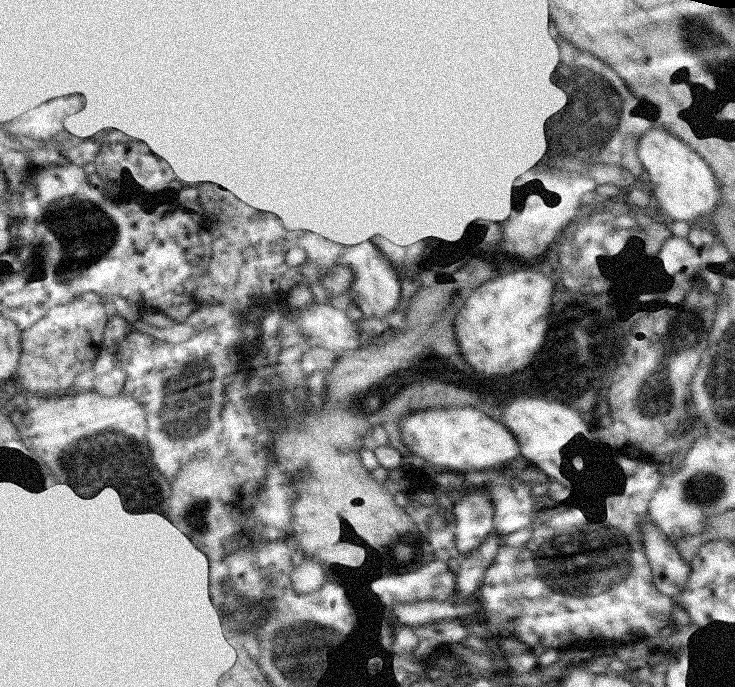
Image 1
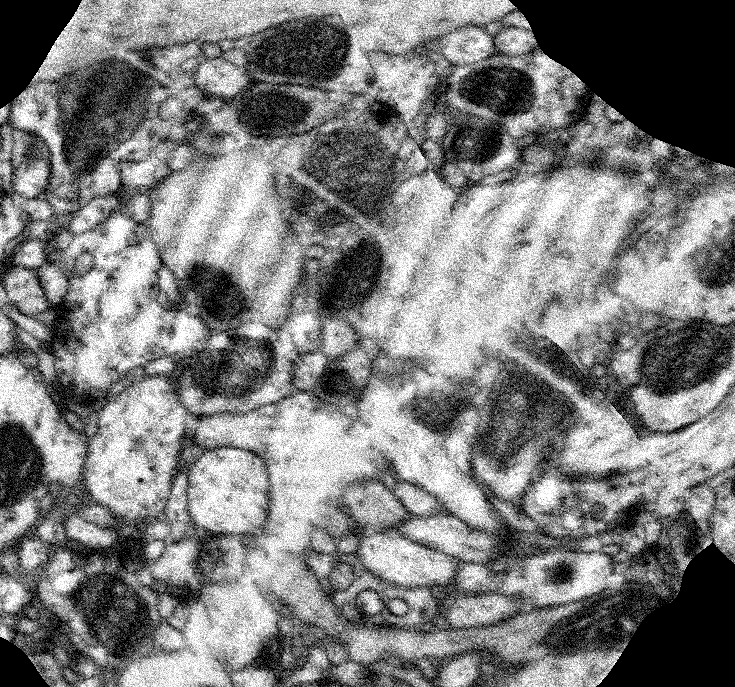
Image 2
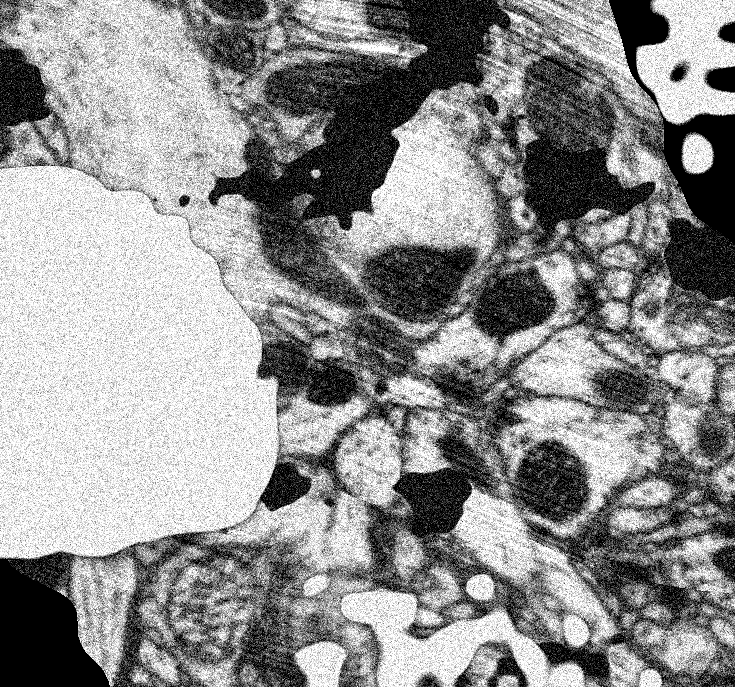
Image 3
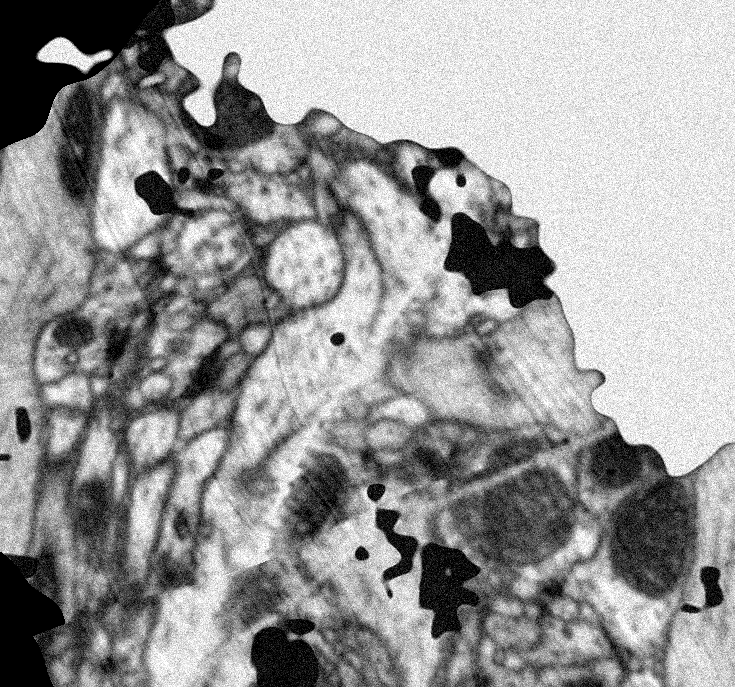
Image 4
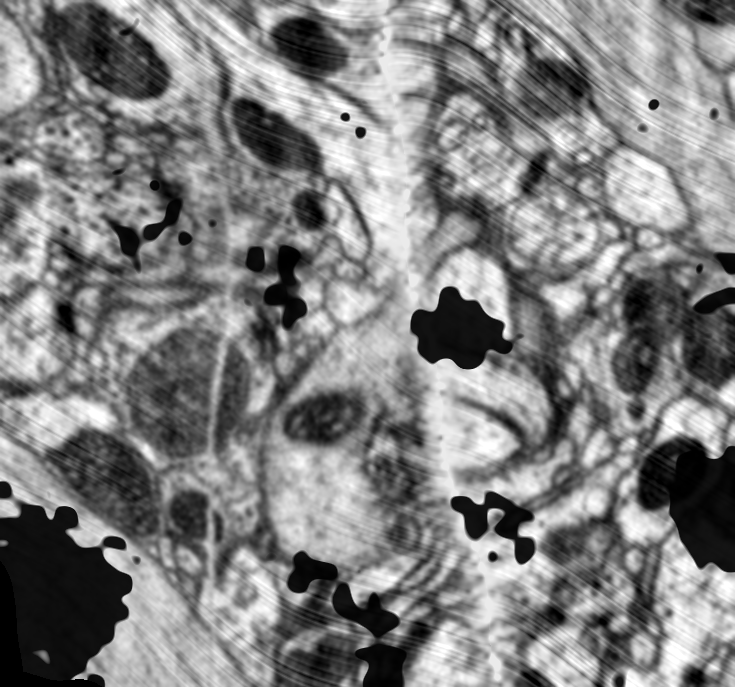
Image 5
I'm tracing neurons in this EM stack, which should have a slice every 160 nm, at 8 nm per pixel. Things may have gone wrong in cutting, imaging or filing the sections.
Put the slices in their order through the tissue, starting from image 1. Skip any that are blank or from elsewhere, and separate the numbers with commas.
1, 5, 4, 2, 3

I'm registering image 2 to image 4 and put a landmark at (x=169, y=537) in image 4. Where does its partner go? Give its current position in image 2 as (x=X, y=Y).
(x=534, y=518)

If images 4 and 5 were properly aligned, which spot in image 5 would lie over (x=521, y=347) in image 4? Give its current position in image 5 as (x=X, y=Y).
(x=334, y=484)

